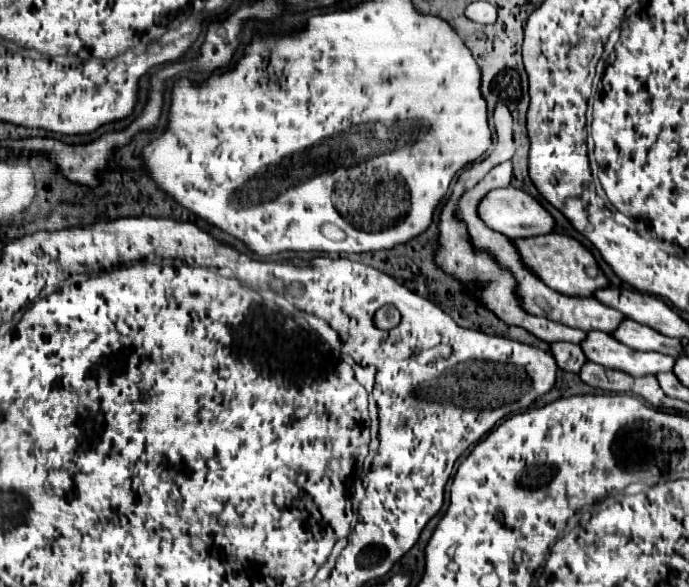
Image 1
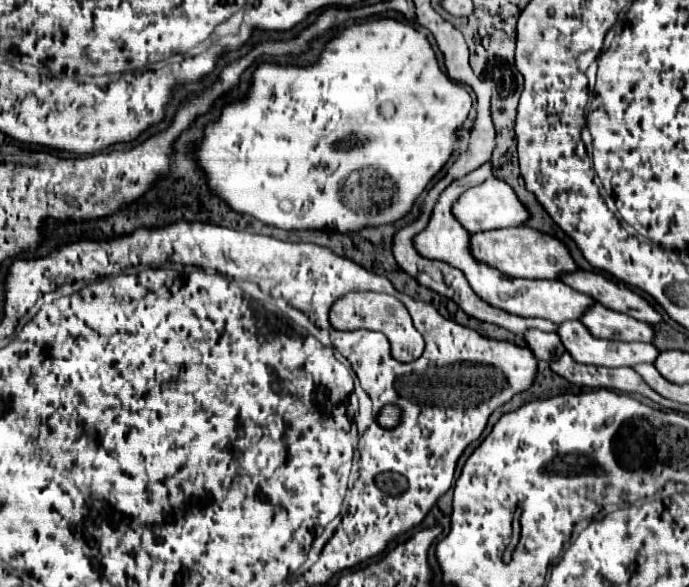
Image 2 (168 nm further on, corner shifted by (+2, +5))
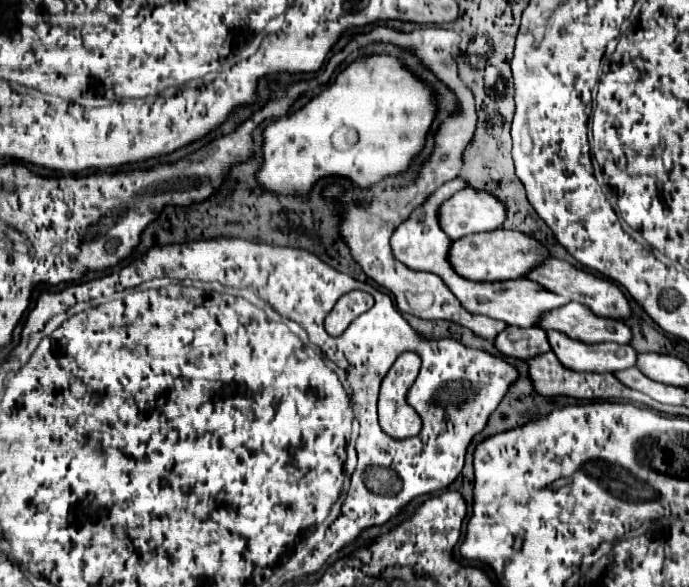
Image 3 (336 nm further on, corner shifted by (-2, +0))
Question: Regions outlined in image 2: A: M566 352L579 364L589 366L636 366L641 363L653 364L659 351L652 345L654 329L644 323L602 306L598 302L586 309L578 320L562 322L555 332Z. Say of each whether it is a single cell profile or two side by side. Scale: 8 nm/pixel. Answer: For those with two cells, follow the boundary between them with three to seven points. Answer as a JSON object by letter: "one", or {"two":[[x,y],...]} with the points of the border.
{"A":{"two":[[577,320],[595,337],[651,343]]}}

